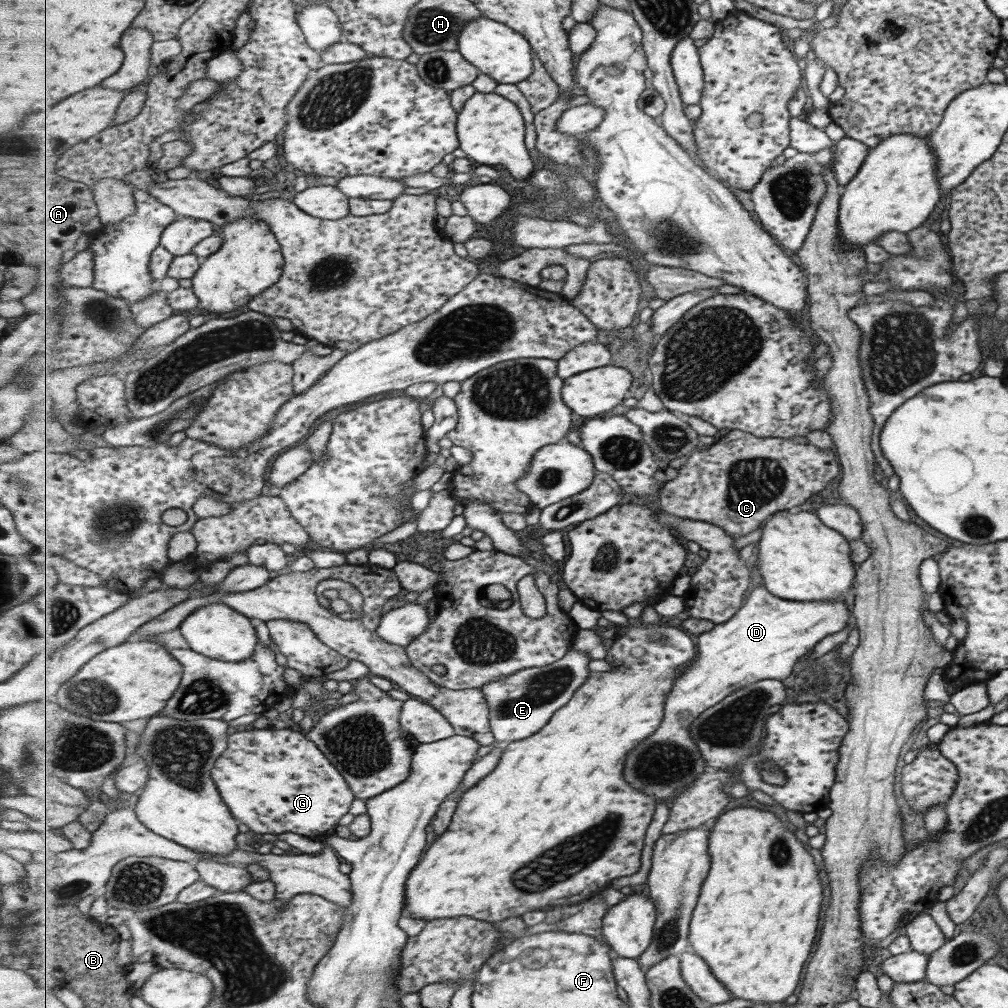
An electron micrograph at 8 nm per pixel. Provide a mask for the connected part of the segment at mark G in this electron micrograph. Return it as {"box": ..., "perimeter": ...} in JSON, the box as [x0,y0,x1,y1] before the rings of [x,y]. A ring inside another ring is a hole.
{"box":[212,727,355,840],"perimeter":[[[251,727],[230,735],[228,750],[219,757],[212,771],[215,784],[226,800],[231,813],[240,823],[249,827],[254,835],[259,833],[272,838],[283,832],[294,832],[300,835],[320,840],[324,836],[333,834],[339,820],[351,810],[355,802],[354,789],[346,781],[346,777],[339,772],[325,753],[295,728],[285,729],[255,729]]]}

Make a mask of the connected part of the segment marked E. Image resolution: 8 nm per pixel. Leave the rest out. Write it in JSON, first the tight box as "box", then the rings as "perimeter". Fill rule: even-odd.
{"box":[481,650,592,744],"perimeter":[[[571,650],[553,664],[527,668],[481,687],[481,691],[487,697],[487,703],[490,704],[491,728],[496,743],[511,744],[529,738],[537,734],[541,728],[545,728],[555,712],[563,708],[573,698],[573,694],[587,682],[589,674],[592,674],[589,671],[589,664],[589,653]]]}

